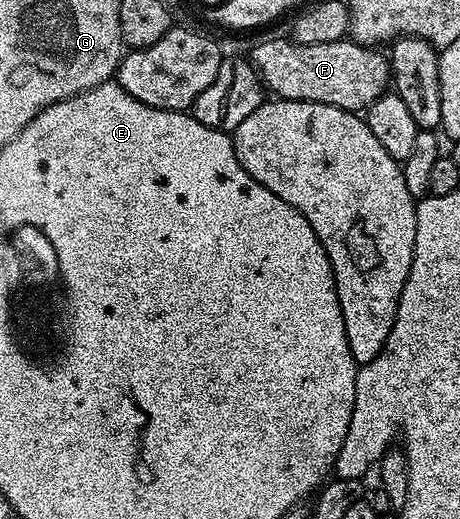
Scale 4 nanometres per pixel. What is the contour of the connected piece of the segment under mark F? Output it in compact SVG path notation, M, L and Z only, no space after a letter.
M344 39L333 43L298 45L296 41L263 41L249 60L268 94L284 101L312 101L359 113L370 109L377 98L388 92L391 62L378 48Z

